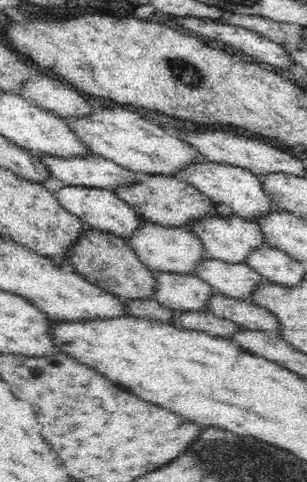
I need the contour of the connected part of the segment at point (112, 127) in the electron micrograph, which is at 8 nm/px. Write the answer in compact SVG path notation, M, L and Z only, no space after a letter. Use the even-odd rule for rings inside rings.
M101 108L99 111L90 112L88 116L74 116L65 120L77 139L90 149L91 153L139 175L173 176L187 165L207 161L191 145L146 120L136 113L136 109Z

